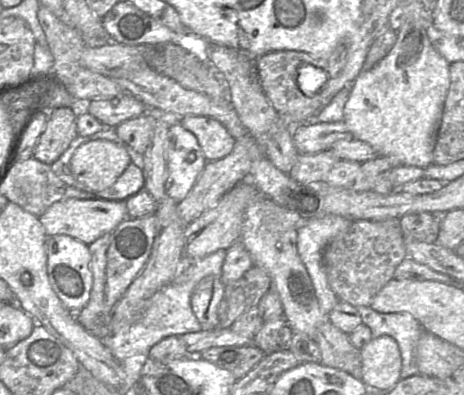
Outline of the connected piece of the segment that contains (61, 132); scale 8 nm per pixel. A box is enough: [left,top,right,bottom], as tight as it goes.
[33,107,77,165]

